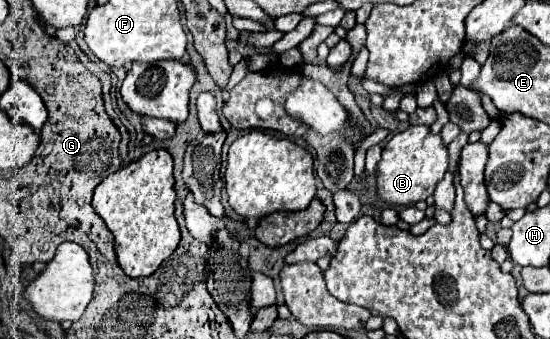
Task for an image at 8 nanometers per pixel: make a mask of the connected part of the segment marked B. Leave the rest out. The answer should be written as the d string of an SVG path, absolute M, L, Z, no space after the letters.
M411 125L409 129L393 135L383 147L381 161L377 163L379 197L393 207L409 207L421 199L427 199L435 191L435 185L443 179L447 167L449 157L441 135L431 135L425 125Z

